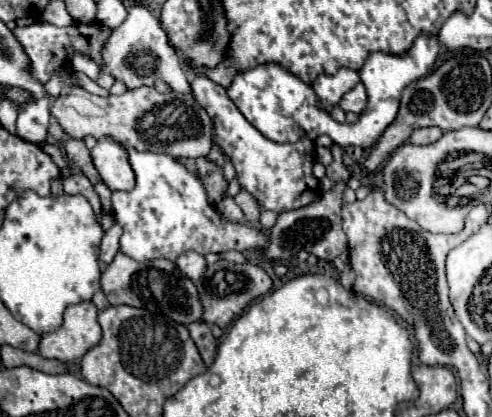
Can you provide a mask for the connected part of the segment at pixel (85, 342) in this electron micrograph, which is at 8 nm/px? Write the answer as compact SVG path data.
M82 302L76 306L68 306L68 310L64 310L64 322L58 330L50 332L50 334L42 334L40 336L40 346L38 346L38 354L42 358L56 358L62 362L70 362L76 358L82 358L94 344L100 342L100 326L98 326L98 310L92 302Z

